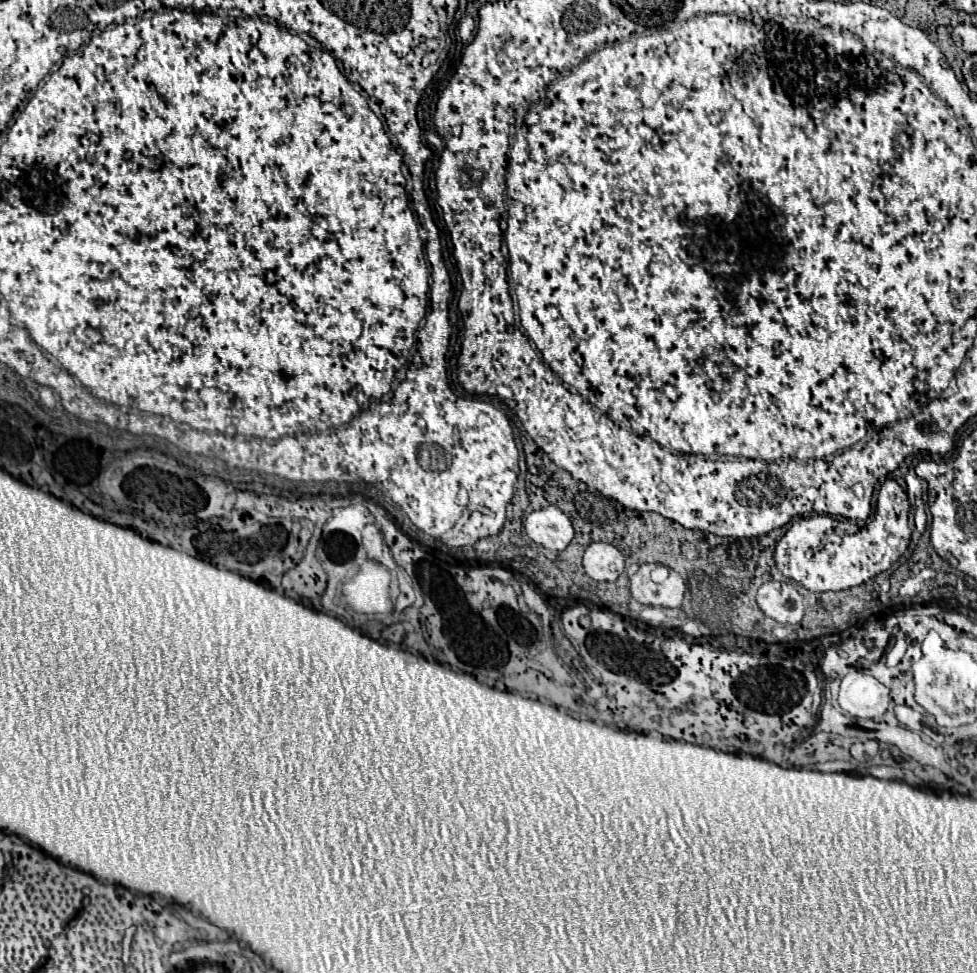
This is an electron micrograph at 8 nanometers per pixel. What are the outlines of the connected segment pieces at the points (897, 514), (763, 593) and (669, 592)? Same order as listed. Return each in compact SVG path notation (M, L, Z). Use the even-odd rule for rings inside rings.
M886 480L878 492L876 516L864 526L838 522L827 514L816 514L792 522L774 546L776 568L810 592L838 592L858 586L888 570L908 548L912 531L908 526L910 502L896 480Z
M766 582L758 588L756 602L760 610L780 622L780 624L798 624L804 616L804 604L798 590L788 582Z
M640 564L638 572L630 576L630 594L640 604L662 606L662 608L678 608L678 606L682 606L684 590L686 590L686 584L684 584L682 576L678 572L674 572L672 568L662 566L662 564Z

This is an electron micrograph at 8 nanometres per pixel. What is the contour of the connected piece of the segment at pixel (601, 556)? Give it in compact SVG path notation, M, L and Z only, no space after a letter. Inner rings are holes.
M594 542L584 552L584 570L596 582L612 582L624 572L622 552L606 542Z

